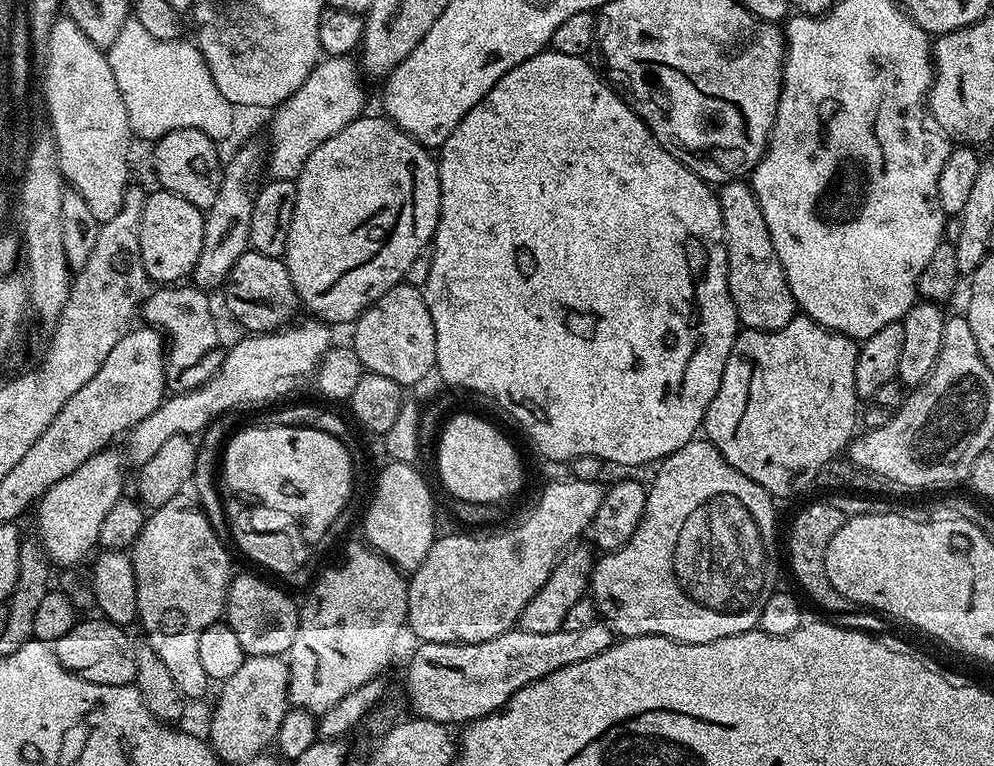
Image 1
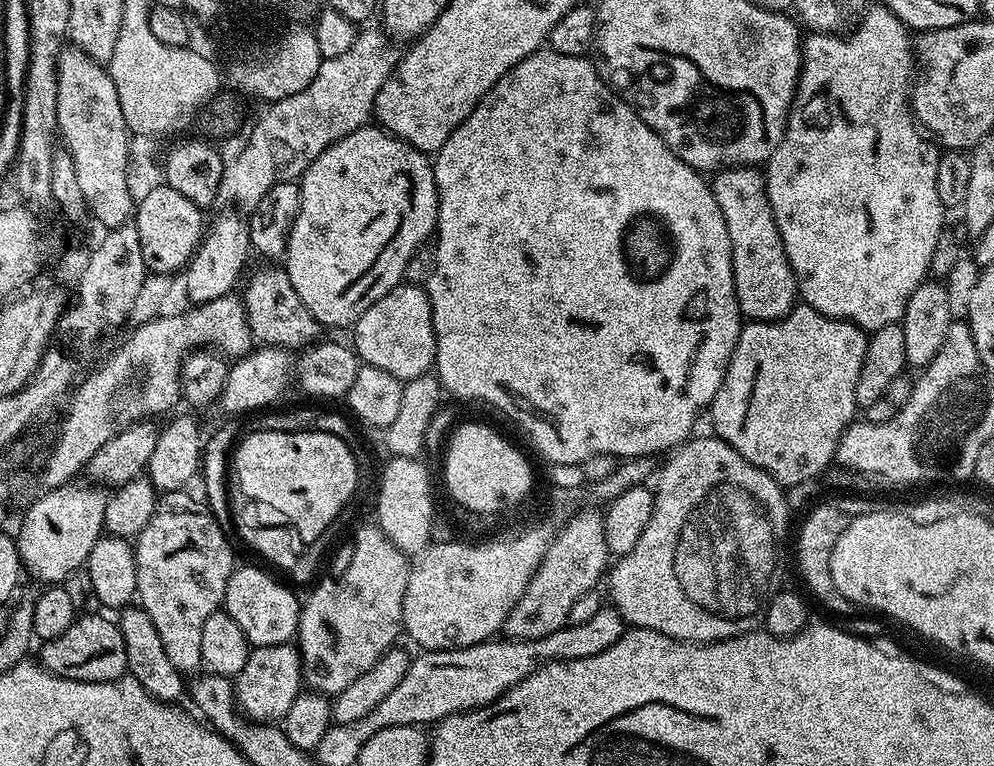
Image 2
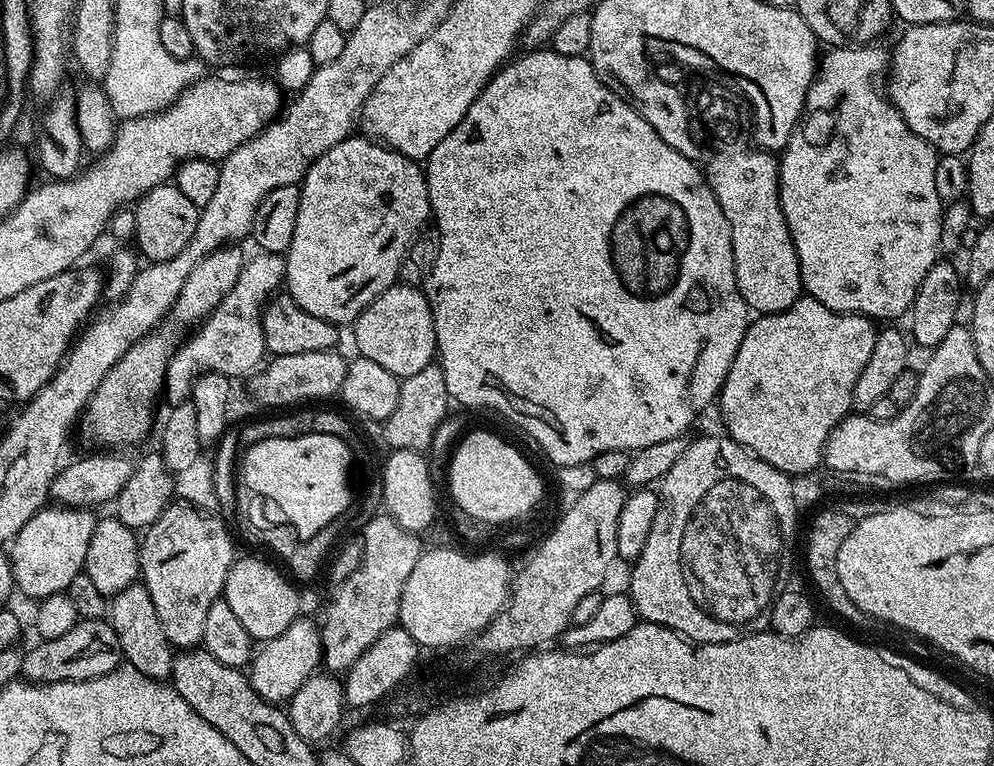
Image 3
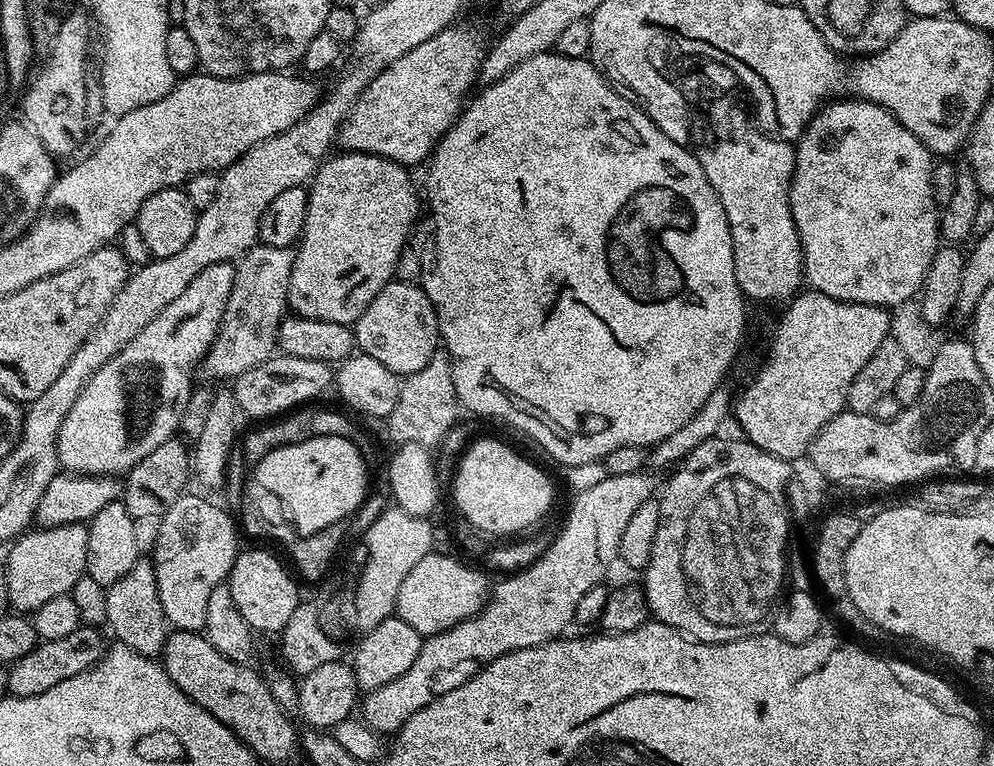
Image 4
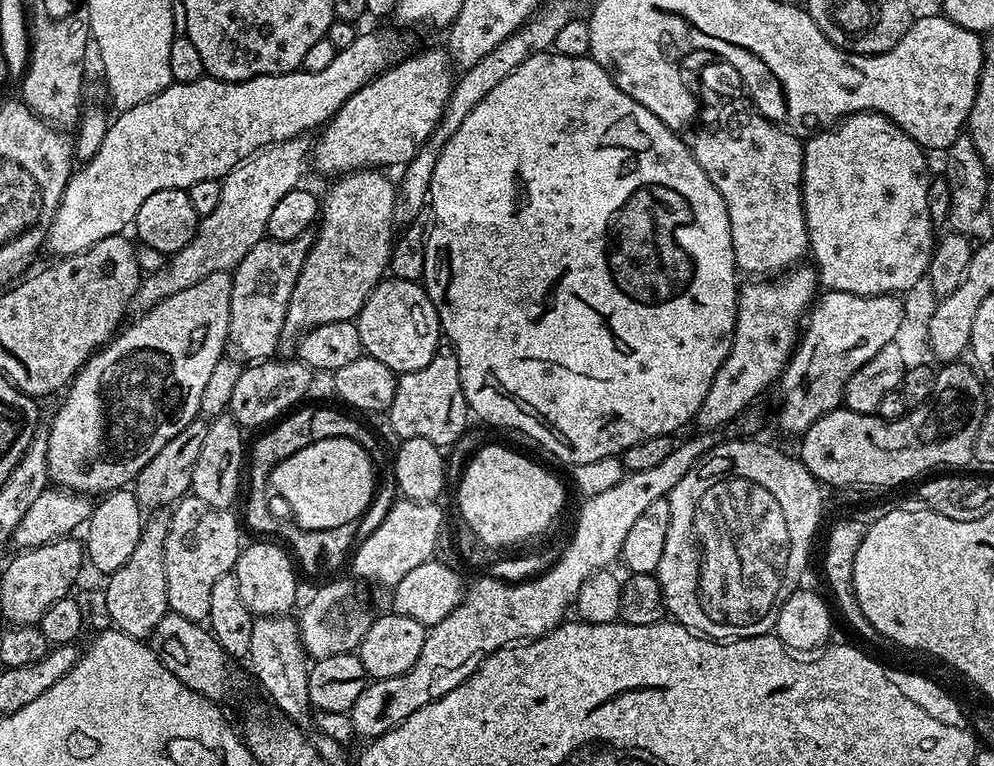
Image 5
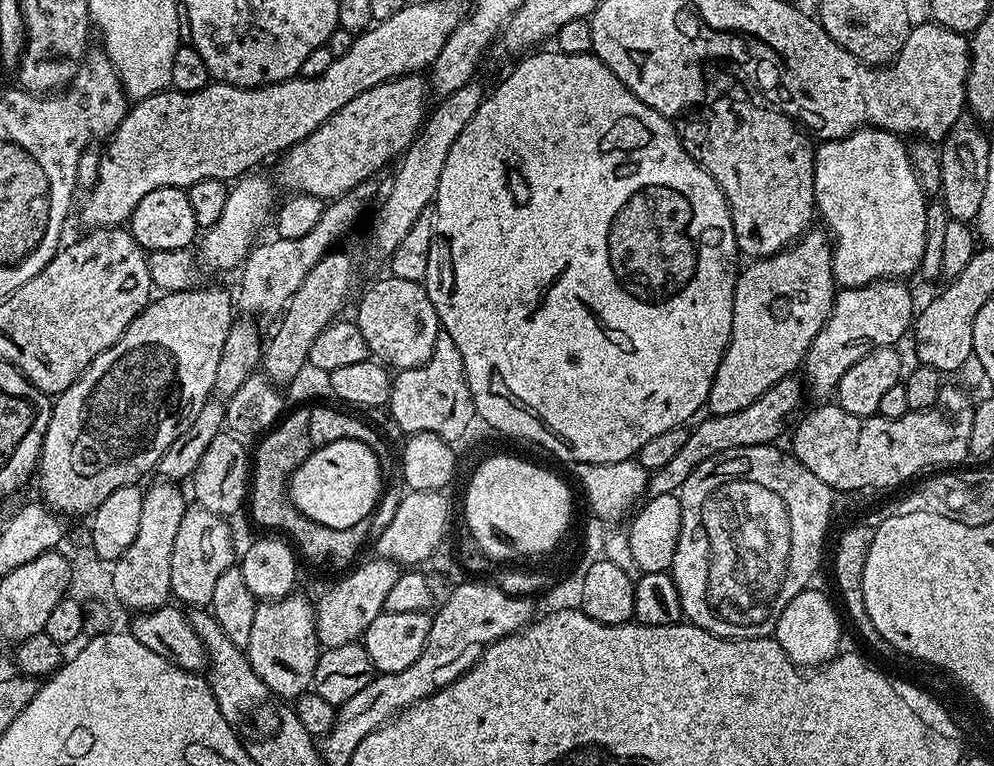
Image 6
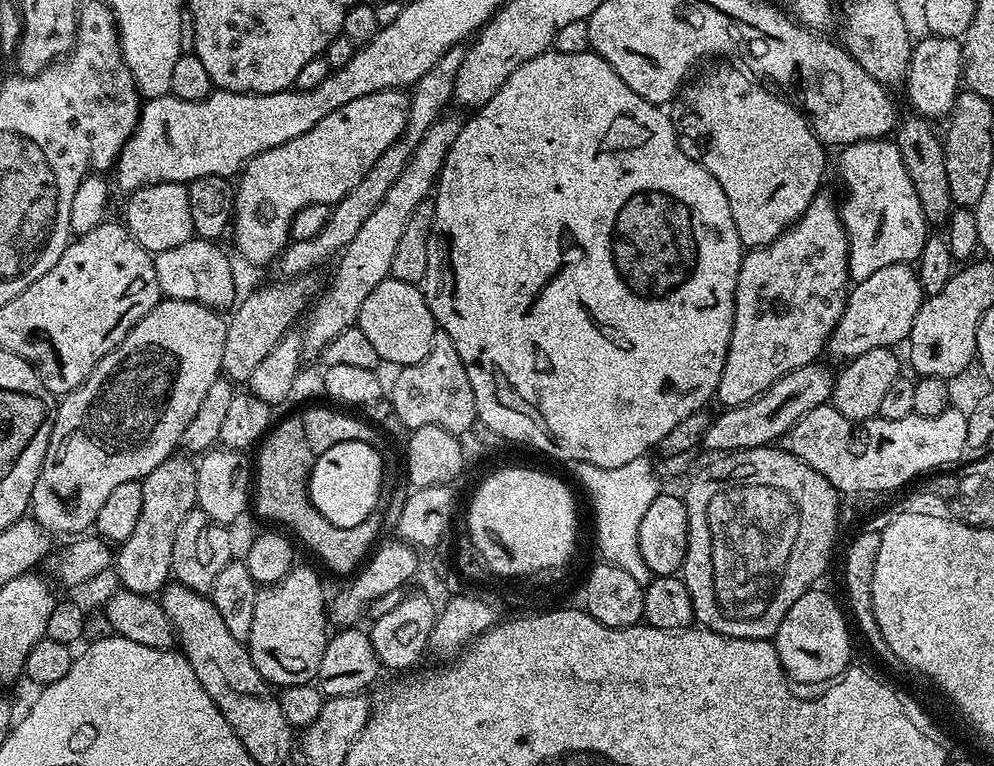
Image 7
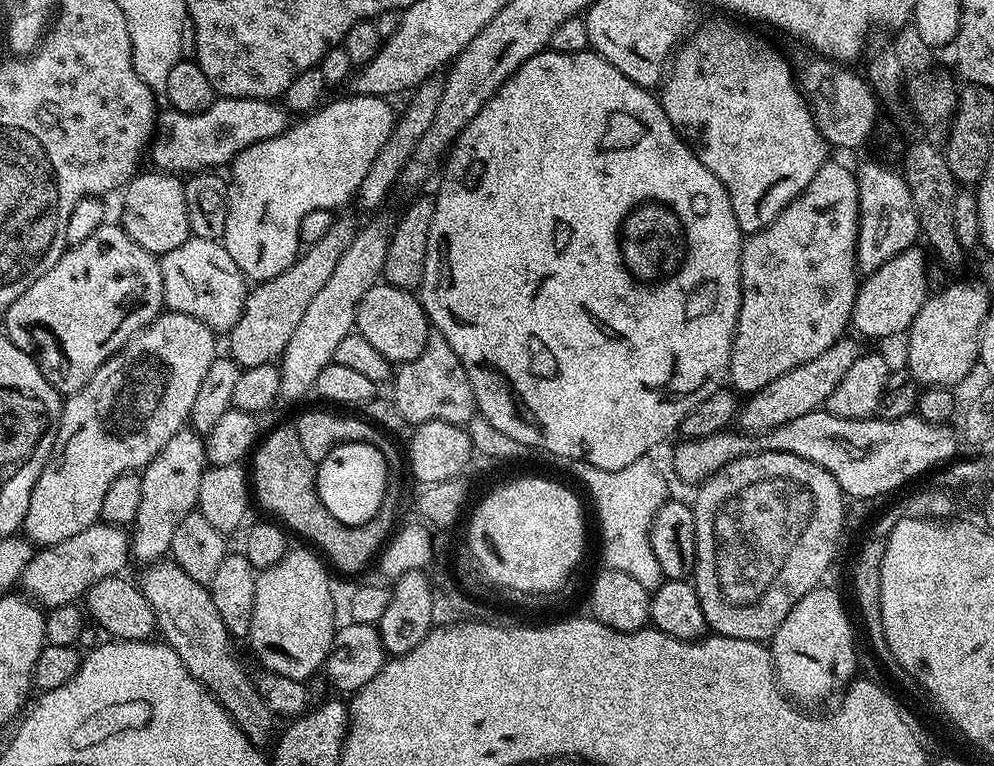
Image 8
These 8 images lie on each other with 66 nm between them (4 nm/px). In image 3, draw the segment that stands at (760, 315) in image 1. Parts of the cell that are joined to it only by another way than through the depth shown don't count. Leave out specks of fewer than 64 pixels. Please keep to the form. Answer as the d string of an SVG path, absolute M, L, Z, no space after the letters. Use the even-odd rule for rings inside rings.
M759 146L752 152L707 160L706 179L714 198L730 222L736 288L756 314L781 312L802 295L798 254L780 205L780 166L771 151Z

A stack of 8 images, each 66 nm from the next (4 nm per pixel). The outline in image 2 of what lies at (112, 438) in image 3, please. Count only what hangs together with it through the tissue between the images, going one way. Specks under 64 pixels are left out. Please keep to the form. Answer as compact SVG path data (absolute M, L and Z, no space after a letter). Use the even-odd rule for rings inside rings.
M224 210L216 221L211 221L210 231L200 241L200 247L188 262L186 275L188 281L185 282L184 288L188 291L188 296L192 299L193 305L208 304L214 298L222 298L233 291L232 288L236 283L241 283L245 275L244 263L250 257L250 234L248 233L247 219L239 211Z

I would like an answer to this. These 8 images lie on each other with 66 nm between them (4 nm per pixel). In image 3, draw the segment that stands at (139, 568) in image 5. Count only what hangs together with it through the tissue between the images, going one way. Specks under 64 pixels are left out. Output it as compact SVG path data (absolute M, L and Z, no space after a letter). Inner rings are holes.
M143 582L126 586L126 590L111 597L110 623L114 634L118 634L120 650L127 667L146 674L149 680L167 681L171 677L174 649L162 630L162 622L158 622L150 590L146 590Z

